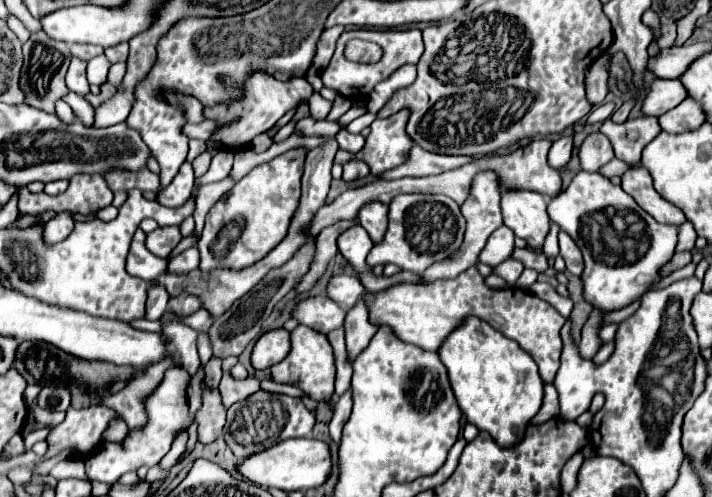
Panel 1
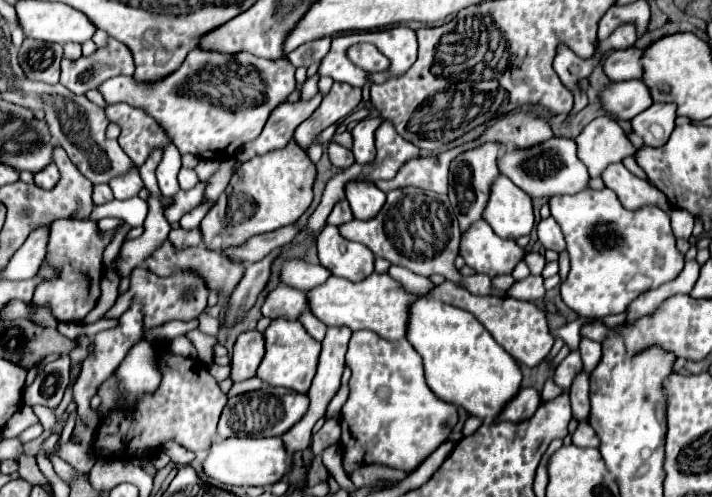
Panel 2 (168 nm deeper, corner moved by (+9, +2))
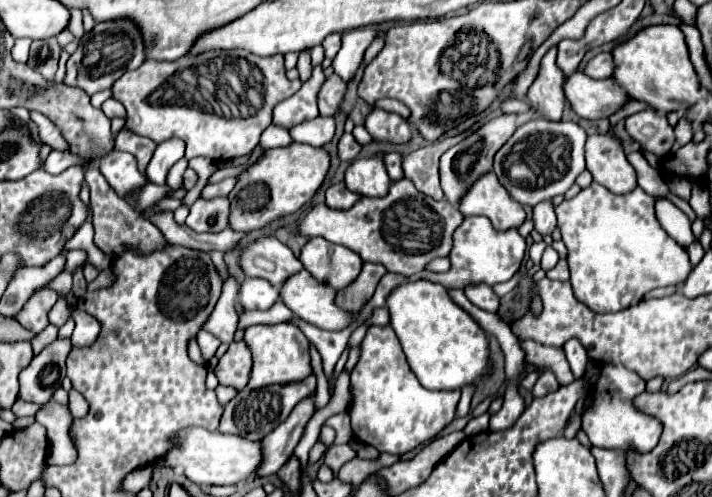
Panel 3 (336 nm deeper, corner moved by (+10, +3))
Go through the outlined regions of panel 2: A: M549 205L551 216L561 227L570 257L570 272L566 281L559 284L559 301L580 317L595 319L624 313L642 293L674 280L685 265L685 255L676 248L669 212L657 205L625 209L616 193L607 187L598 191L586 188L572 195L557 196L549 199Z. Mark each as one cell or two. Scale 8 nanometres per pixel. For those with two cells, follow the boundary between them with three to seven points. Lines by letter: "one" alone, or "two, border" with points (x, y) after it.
A: one

